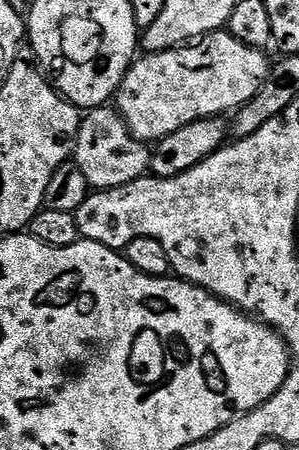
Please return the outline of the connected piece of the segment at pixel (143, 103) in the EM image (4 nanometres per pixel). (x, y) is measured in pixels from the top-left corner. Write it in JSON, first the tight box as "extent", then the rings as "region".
{"extent":[117,29,269,144],"region":[[[226,29],[190,45],[144,54],[132,63],[118,89],[117,110],[138,139],[154,144],[193,121],[223,117],[244,107],[267,79],[269,59],[263,55],[260,48],[237,41]]]}

